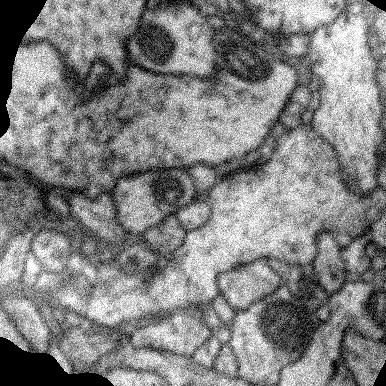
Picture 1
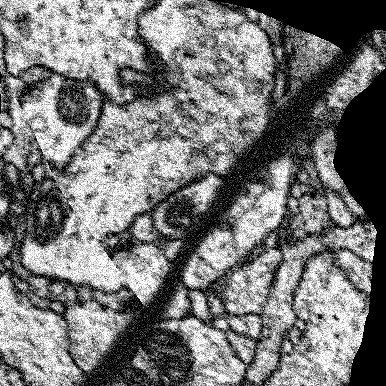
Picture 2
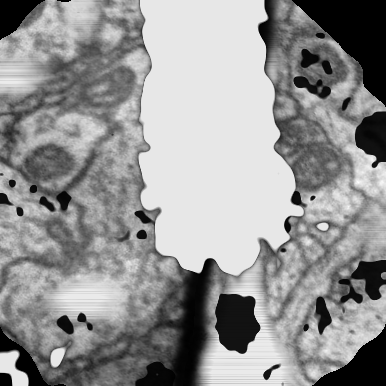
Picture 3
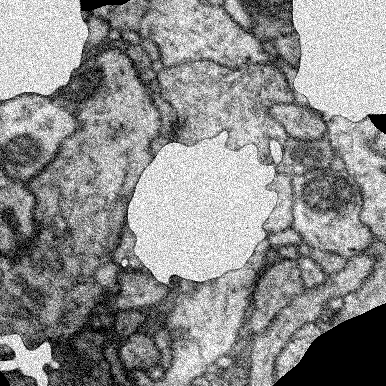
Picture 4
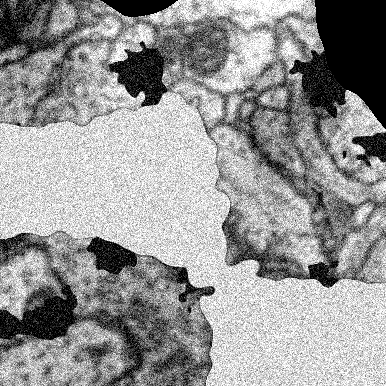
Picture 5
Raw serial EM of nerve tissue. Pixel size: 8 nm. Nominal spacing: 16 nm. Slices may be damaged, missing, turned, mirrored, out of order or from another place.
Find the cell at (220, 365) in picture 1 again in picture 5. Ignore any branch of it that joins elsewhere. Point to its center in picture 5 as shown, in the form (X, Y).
(273, 76)

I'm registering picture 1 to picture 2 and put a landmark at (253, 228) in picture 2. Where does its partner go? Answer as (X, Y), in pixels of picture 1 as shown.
(131, 308)

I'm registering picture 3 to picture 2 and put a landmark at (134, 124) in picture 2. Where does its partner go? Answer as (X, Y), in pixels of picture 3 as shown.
(100, 208)

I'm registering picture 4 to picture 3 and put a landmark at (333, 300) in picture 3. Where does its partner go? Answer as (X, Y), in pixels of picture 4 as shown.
(318, 327)

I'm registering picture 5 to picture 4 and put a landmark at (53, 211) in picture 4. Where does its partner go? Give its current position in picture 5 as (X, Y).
(109, 308)

